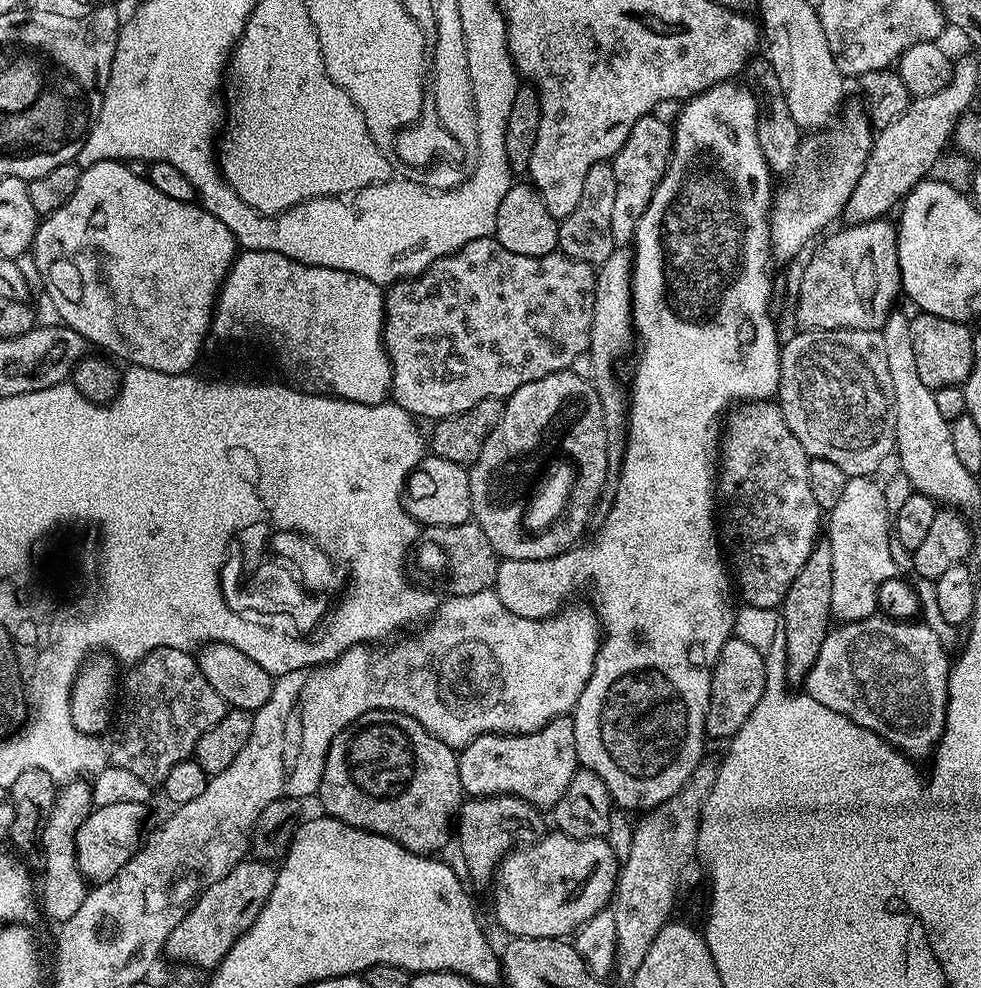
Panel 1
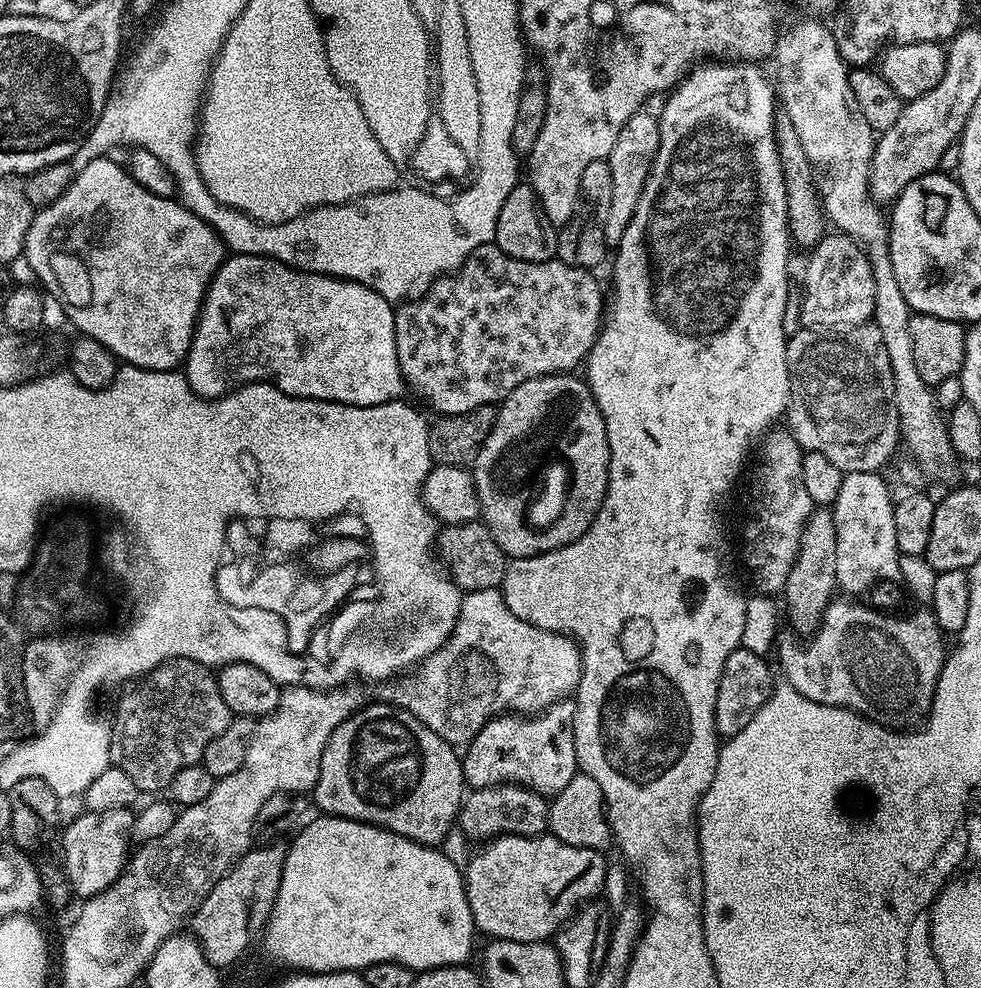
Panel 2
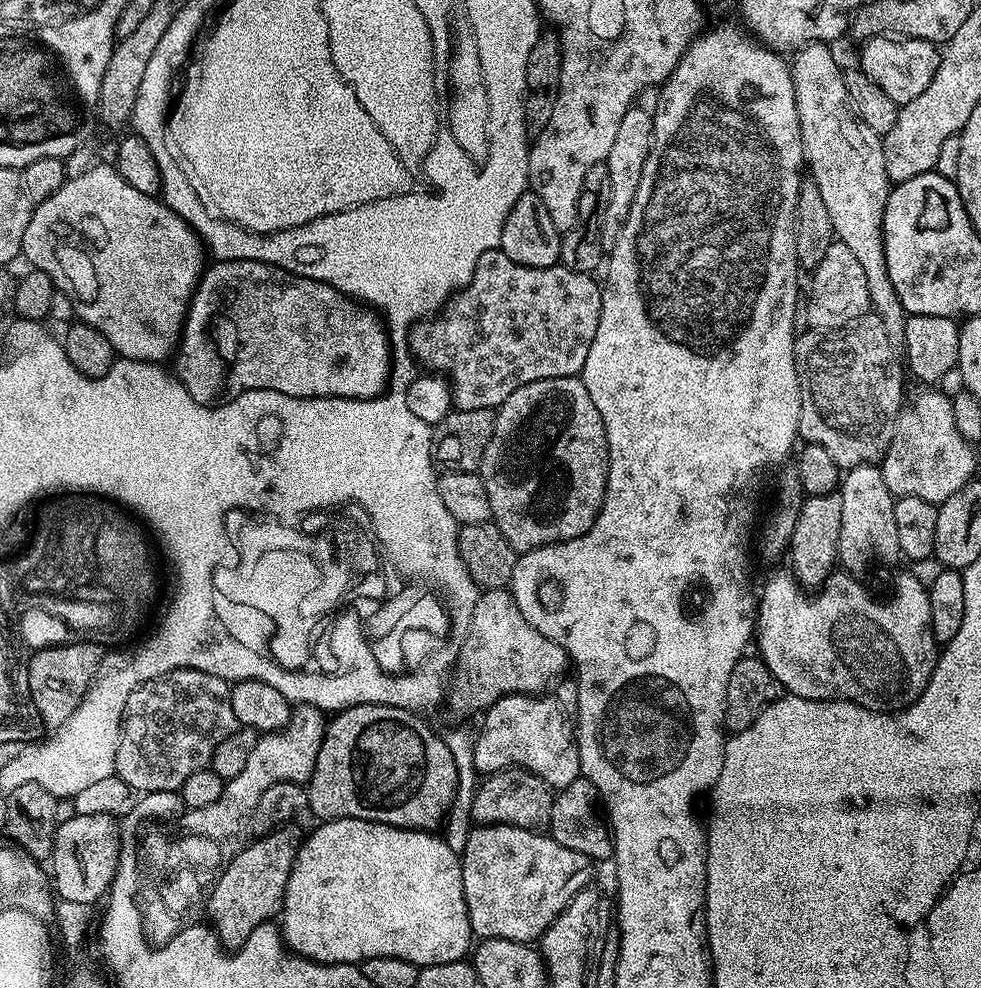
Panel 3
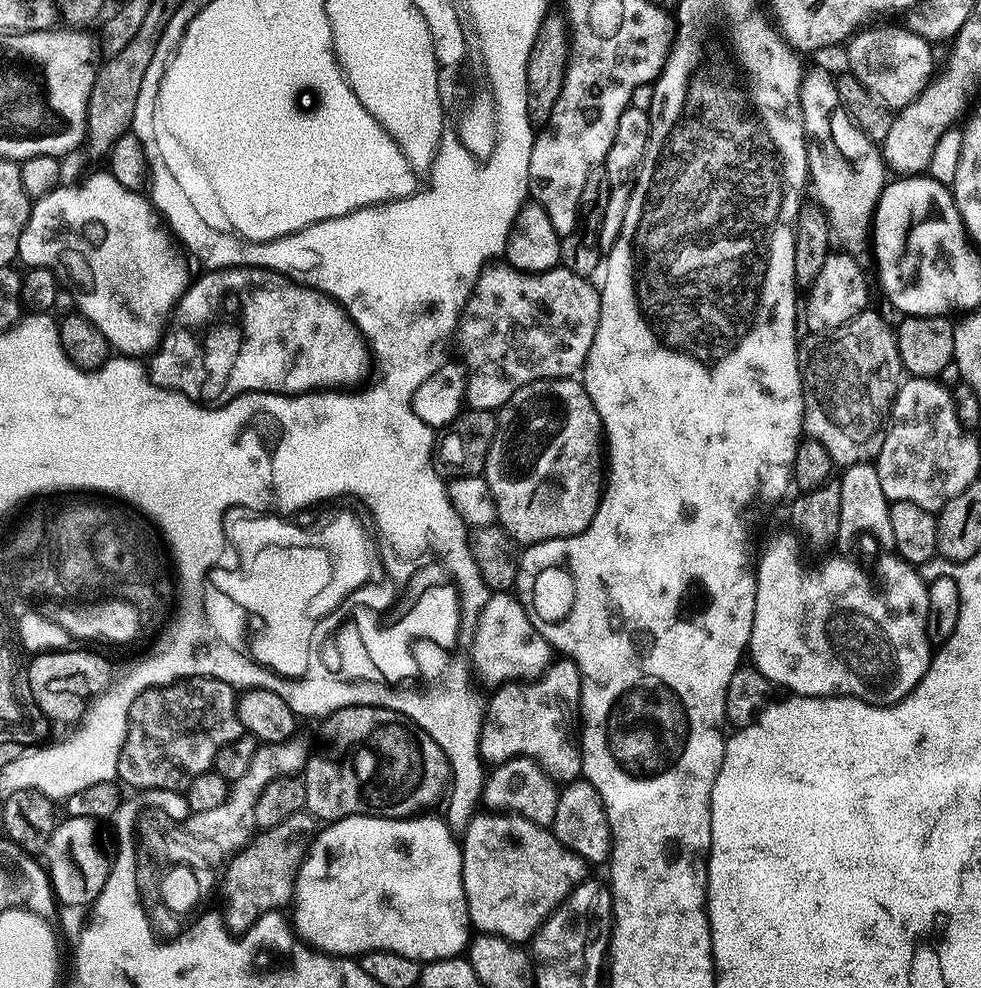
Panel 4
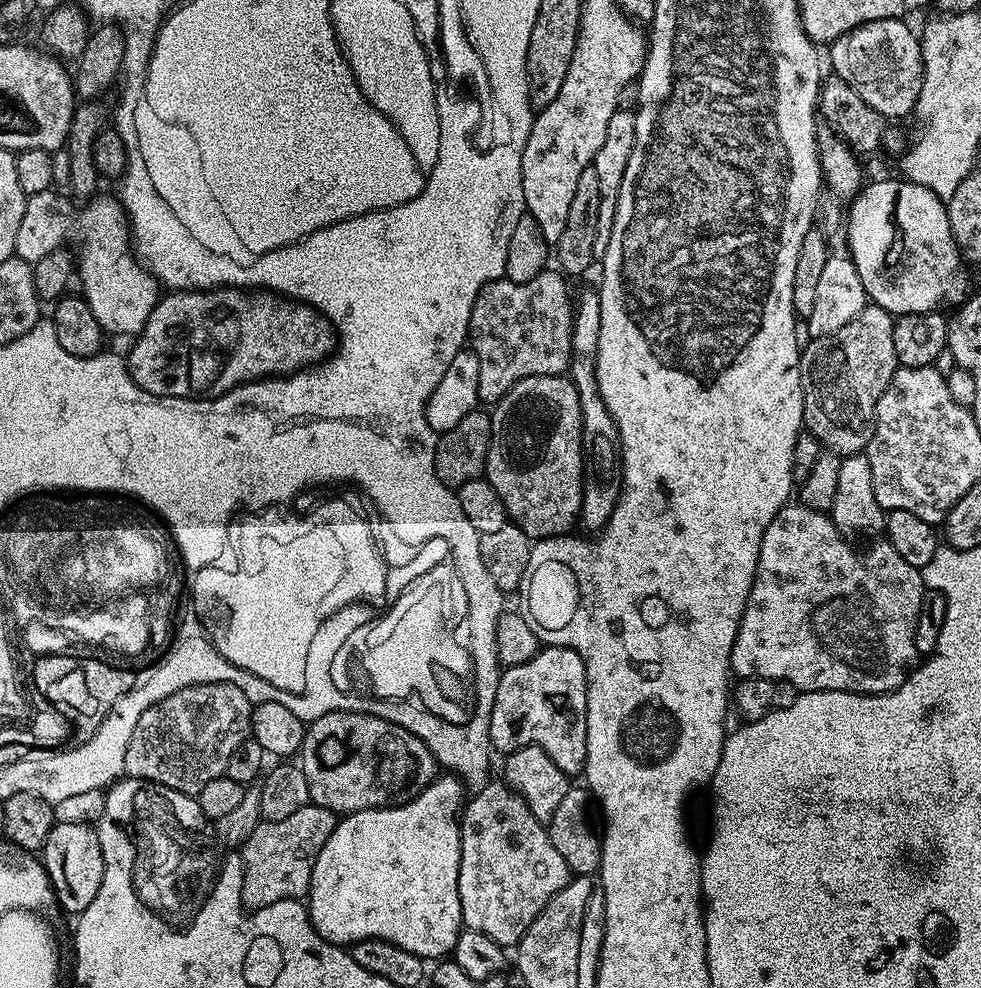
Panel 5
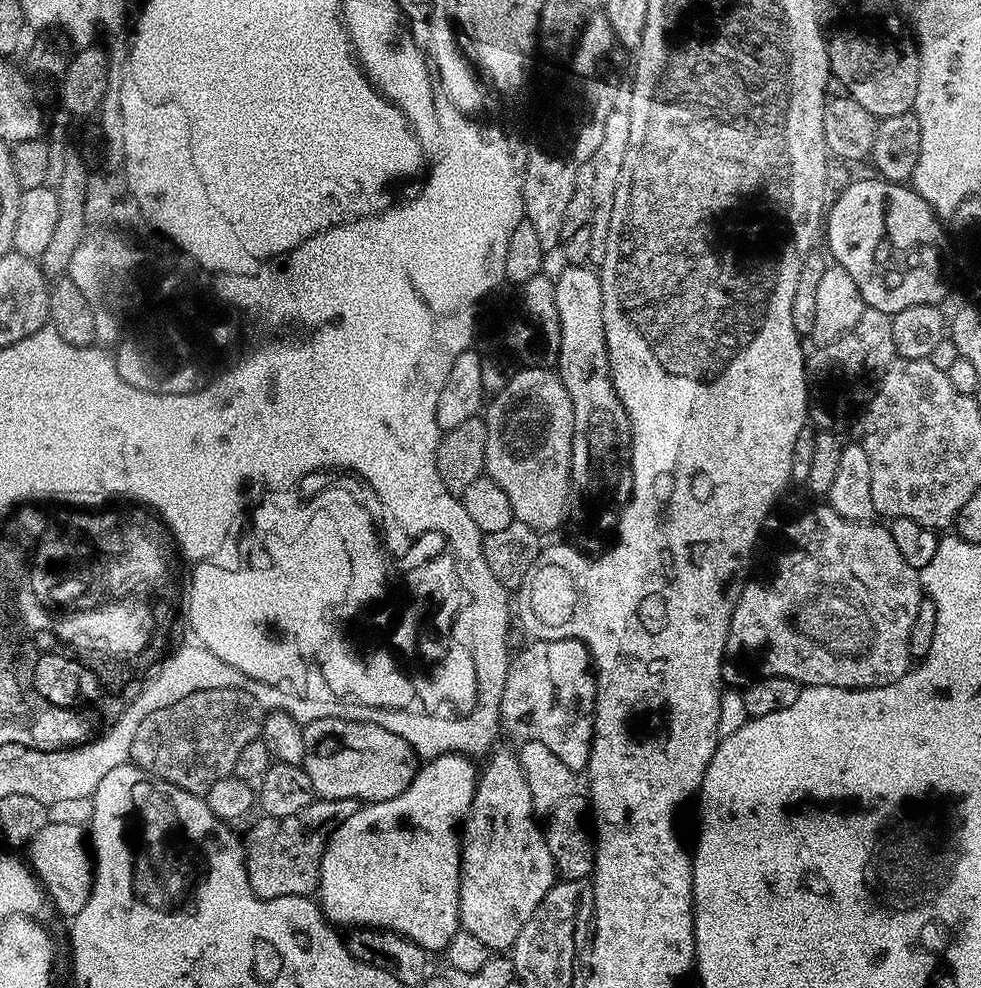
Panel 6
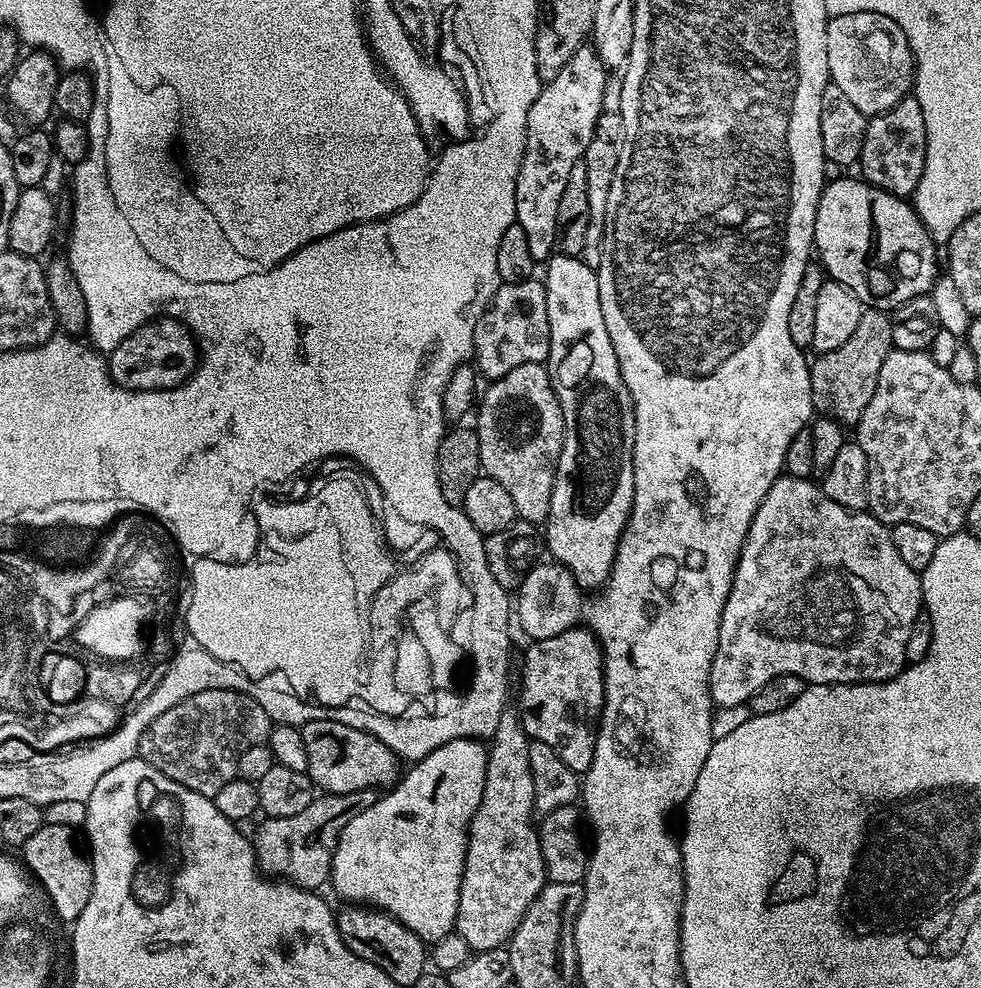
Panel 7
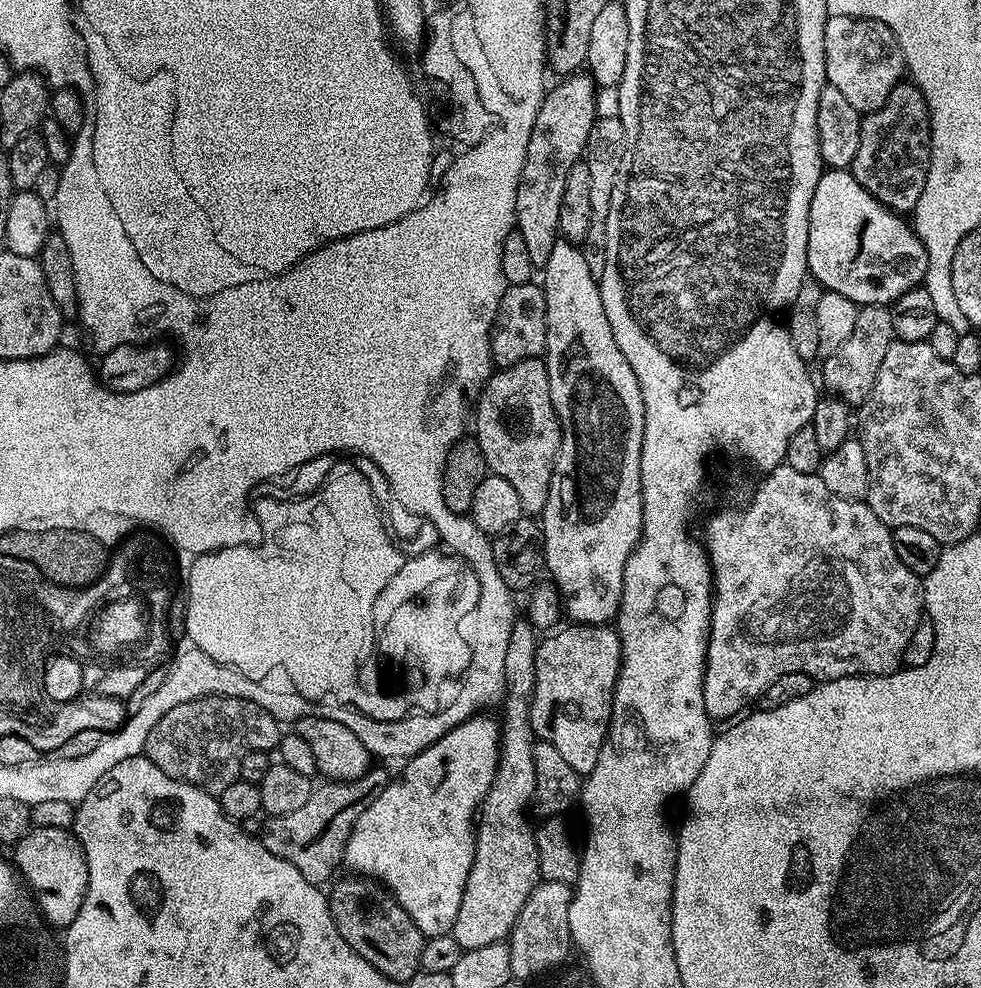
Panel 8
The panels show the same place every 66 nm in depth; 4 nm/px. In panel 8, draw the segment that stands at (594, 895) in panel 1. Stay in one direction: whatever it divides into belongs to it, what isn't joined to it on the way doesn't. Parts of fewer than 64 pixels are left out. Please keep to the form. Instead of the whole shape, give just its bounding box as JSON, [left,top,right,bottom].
[450,618,541,950]

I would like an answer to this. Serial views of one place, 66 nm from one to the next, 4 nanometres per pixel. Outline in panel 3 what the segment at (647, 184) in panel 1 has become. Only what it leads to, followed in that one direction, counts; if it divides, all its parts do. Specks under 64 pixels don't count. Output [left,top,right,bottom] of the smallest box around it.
[599,106,652,250]

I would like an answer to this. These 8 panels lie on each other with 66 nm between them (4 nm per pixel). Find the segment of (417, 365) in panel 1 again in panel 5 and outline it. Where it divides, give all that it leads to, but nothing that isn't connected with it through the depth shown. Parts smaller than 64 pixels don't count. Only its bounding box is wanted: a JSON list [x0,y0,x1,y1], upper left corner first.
[468,270,574,402]

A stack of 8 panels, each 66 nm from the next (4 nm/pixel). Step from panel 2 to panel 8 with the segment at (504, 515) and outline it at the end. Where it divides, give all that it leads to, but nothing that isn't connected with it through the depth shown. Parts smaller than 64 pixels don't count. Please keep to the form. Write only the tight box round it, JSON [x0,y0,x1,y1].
[474,358,560,513]

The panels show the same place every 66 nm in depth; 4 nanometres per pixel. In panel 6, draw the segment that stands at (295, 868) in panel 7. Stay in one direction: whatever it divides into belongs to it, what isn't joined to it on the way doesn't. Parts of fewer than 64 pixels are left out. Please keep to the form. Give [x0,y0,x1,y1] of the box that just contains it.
[243,799,362,900]

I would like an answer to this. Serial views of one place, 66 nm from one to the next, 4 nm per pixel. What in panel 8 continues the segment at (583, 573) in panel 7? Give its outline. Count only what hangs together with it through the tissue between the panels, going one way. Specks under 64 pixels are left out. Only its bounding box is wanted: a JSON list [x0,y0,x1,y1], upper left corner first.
[542,238,644,624]

